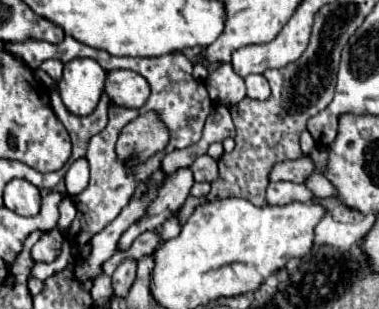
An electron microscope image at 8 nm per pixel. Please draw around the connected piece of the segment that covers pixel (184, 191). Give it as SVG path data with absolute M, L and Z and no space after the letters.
M189 168L175 170L173 174L167 174L163 184L159 186L157 198L147 206L145 216L141 216L119 240L119 248L127 248L139 234L145 230L157 230L173 212L179 212L185 198L189 196L189 190L193 186L193 174Z

